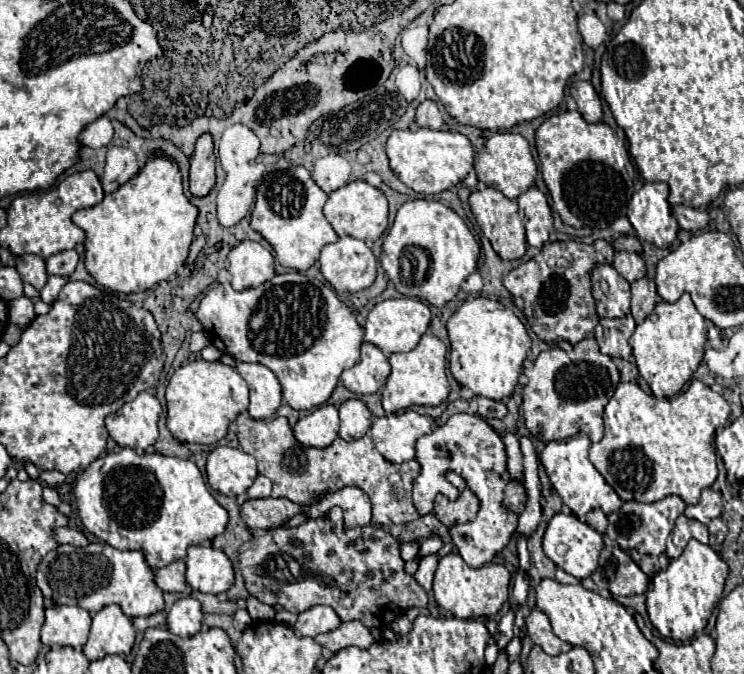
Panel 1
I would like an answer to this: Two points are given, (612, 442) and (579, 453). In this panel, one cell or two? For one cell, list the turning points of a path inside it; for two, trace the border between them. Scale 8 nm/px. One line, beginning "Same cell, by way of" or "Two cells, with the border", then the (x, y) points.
Two cells, with the border (592, 444), (589, 451), (589, 461), (593, 463), (595, 469), (603, 475), (605, 481), (613, 487), (615, 493), (624, 502)

